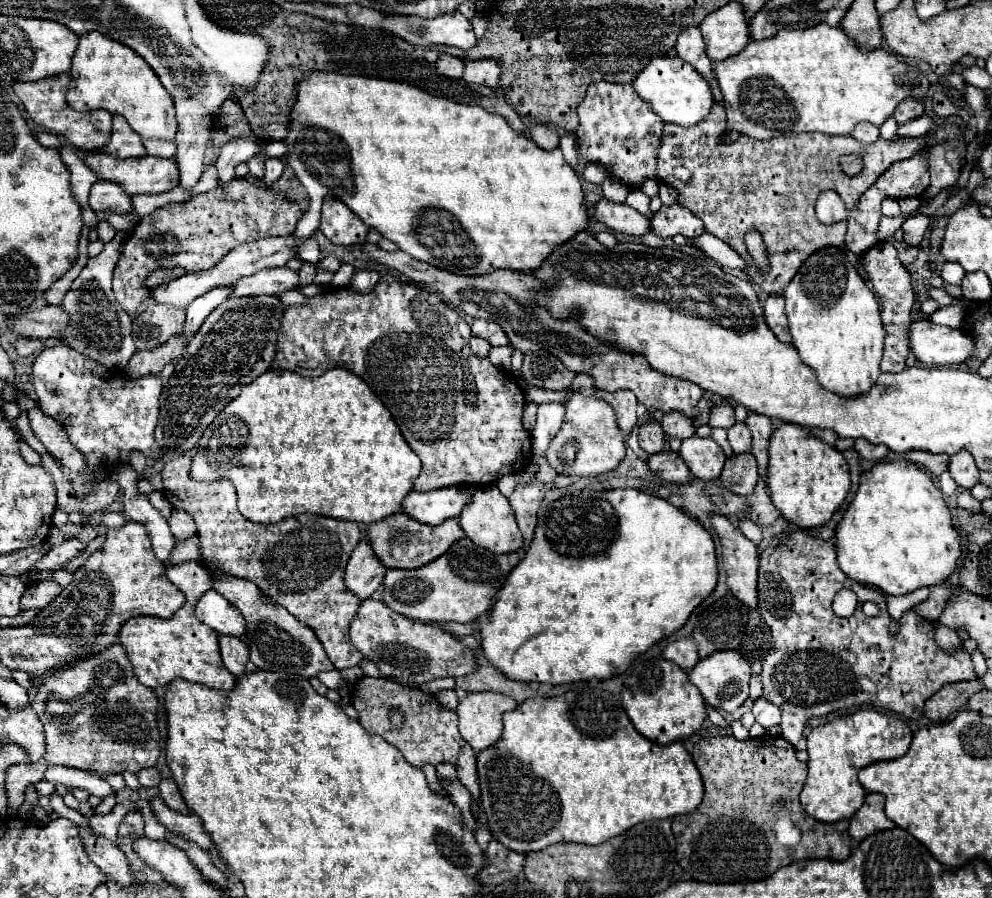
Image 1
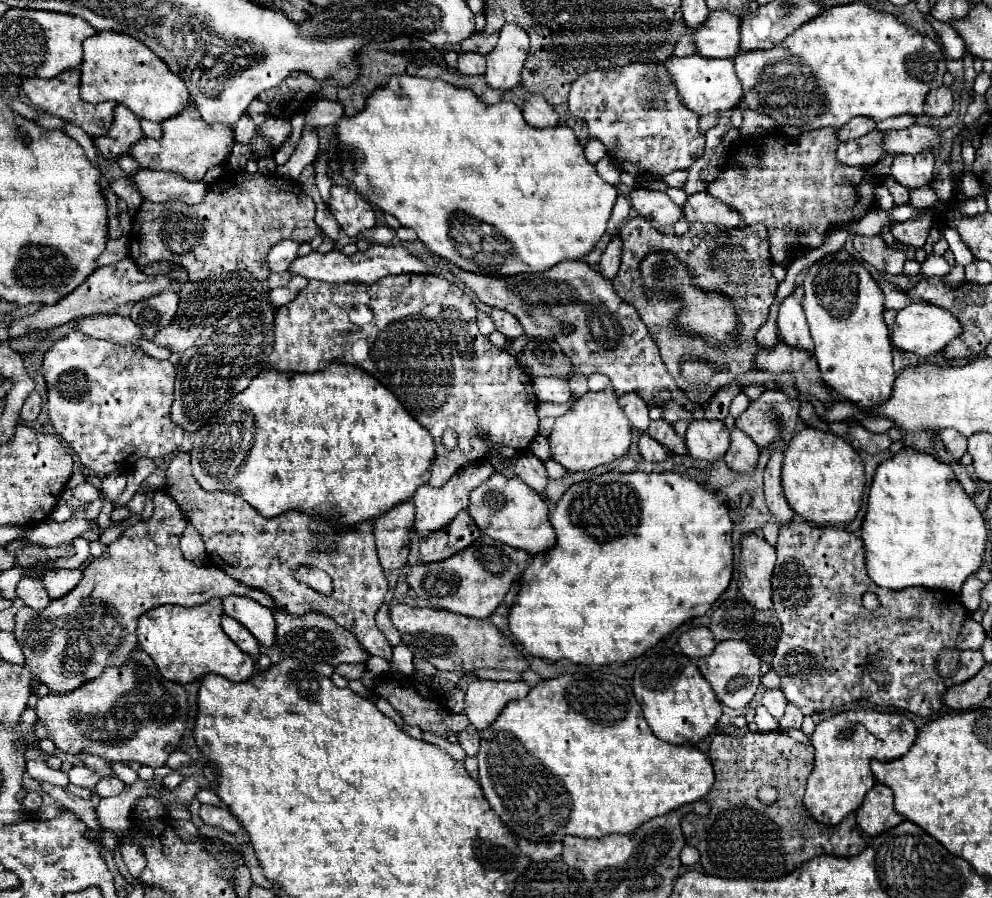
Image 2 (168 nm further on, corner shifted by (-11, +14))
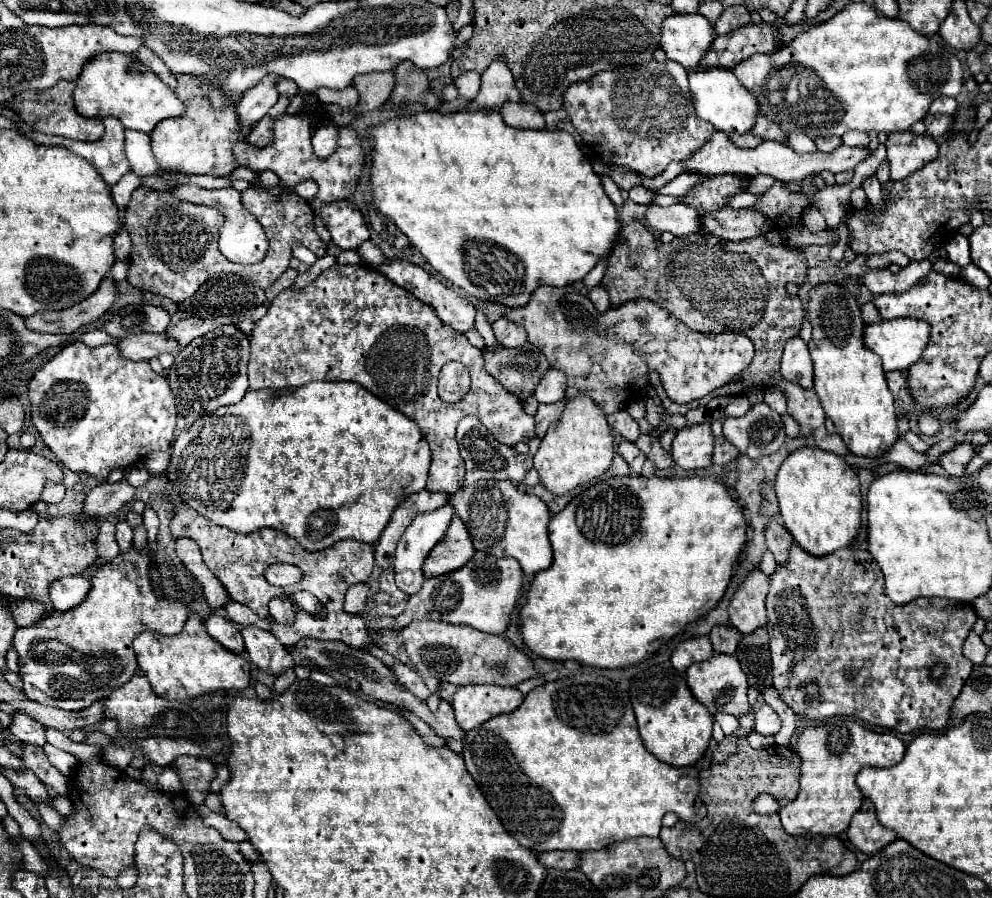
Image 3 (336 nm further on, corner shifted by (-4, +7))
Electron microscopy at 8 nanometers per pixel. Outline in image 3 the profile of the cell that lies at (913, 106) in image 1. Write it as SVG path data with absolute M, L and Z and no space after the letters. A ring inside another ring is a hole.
M927 115L923 121L925 121L925 127L927 127L927 135L941 137L949 131L951 117L949 115Z

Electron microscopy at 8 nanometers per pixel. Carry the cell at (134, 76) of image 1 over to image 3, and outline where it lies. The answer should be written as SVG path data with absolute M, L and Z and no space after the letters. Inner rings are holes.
M103 51L91 57L75 81L77 87L73 91L75 109L83 117L117 117L125 129L135 129L143 133L151 133L155 125L167 117L179 117L185 113L183 103L177 95L161 81L157 73L153 73L145 63L141 63L133 53L117 53Z

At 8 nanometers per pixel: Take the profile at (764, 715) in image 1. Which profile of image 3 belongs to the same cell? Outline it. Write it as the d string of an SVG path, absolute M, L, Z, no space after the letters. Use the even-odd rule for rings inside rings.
M763 703L755 711L755 731L761 735L775 735L779 731L779 727L781 727L779 715L769 705Z

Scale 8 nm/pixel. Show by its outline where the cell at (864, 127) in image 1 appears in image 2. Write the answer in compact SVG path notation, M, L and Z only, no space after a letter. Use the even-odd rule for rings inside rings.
M860 116L860 118L854 118L850 120L846 126L842 126L838 130L838 140L840 142L848 142L848 140L856 140L868 132L872 132L876 126L874 126L874 120L866 120L866 116Z

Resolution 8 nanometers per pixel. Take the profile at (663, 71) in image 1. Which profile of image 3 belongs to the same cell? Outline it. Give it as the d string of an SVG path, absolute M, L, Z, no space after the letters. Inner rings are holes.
M711 67L711 71L689 71L689 87L693 97L695 113L701 121L711 123L719 131L731 135L731 133L747 133L755 125L757 117L757 101L755 97L737 81L733 71L727 71L723 67Z

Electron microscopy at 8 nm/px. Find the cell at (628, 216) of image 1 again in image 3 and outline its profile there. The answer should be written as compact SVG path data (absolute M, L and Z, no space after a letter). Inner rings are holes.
M651 203L647 207L645 221L651 229L657 229L657 233L669 231L673 235L687 235L701 231L699 213L693 207L687 207L685 203L677 203L671 207L659 207Z

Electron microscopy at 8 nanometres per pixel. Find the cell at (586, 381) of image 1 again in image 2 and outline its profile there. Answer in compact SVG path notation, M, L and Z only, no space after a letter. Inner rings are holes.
M574 376L568 382L570 382L570 390L572 390L574 398L580 398L580 396L584 396L588 392L588 380L586 380L586 376Z

